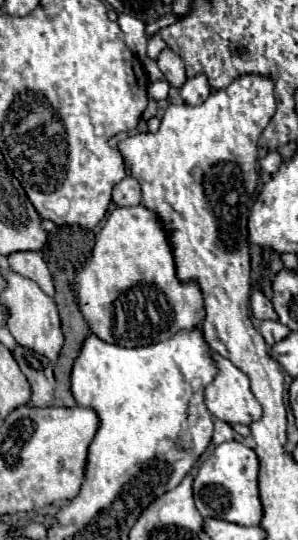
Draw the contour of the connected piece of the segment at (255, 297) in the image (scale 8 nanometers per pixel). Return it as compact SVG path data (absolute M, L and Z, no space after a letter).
M260 290L252 292L252 296L250 296L250 310L252 310L254 318L258 318L258 320L278 320L276 312L272 310L272 302Z

